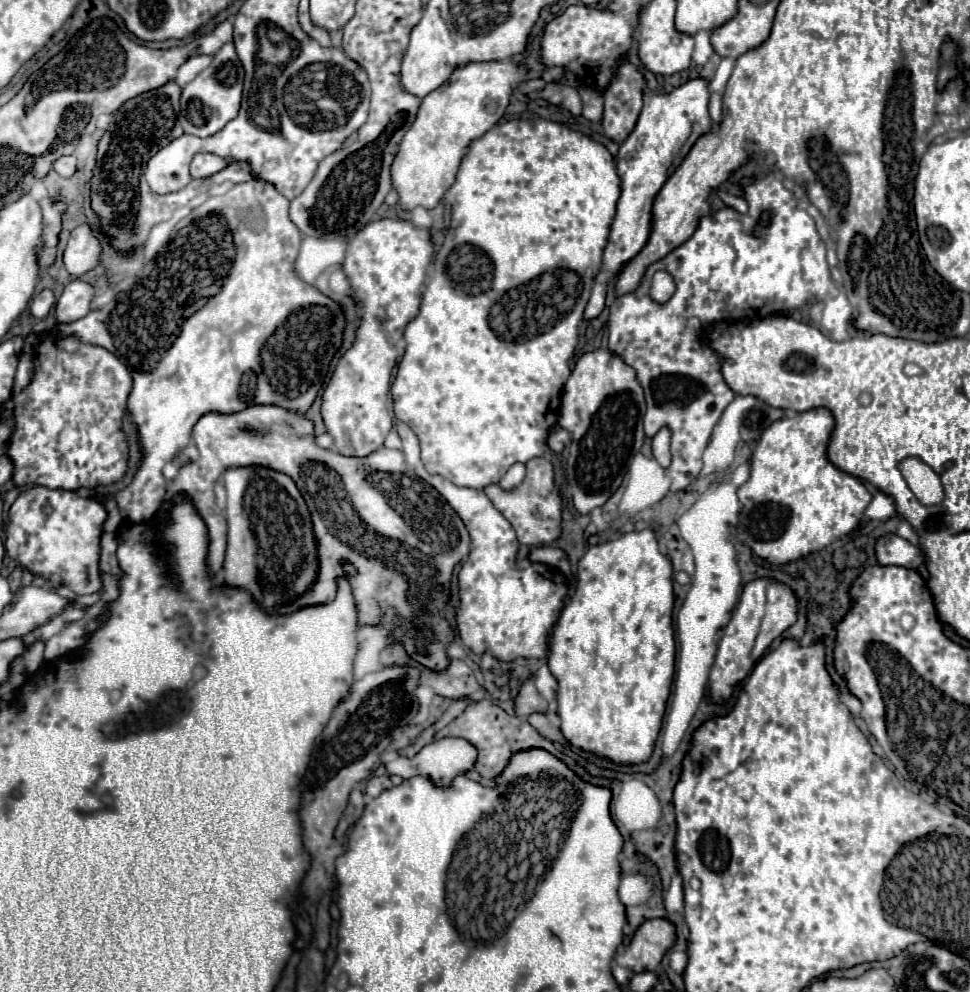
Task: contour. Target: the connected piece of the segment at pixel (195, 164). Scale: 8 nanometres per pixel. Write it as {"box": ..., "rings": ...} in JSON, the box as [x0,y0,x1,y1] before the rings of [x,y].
{"box":[191,154,227,178],"rings":[[[195,154],[191,160],[191,176],[193,178],[207,178],[211,174],[215,174],[217,170],[223,170],[227,166],[227,162],[221,156],[215,154]]]}

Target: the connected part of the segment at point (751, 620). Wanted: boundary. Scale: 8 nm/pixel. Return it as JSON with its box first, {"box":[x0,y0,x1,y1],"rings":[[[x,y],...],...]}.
{"box":[709,578,799,702],"rings":[[[755,578],[749,584],[745,584],[733,618],[729,620],[729,626],[725,628],[725,634],[719,642],[715,662],[711,666],[709,692],[715,702],[729,700],[733,686],[753,670],[753,666],[769,648],[769,644],[777,636],[781,636],[791,624],[795,624],[797,608],[799,608],[797,594],[787,584],[775,578]]]}

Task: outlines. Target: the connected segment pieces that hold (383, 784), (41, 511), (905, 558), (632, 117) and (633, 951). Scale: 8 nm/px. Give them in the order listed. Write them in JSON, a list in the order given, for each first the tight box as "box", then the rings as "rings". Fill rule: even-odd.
[{"box":[365,776,393,798],"rings":[[[373,776],[373,778],[367,782],[365,794],[367,794],[367,798],[375,798],[377,794],[381,794],[383,790],[387,790],[387,788],[391,788],[391,786],[393,786],[393,784],[391,784],[389,776]]]},{"box":[3,486,105,594],"rings":[[[33,486],[23,490],[9,508],[9,524],[3,526],[5,552],[31,574],[67,586],[75,594],[93,594],[101,590],[101,522],[105,522],[105,510],[97,500],[81,498],[71,490]]]},{"box":[875,534,925,570],"rings":[[[897,534],[883,536],[877,540],[875,546],[875,556],[879,560],[879,564],[887,566],[887,564],[895,564],[895,566],[905,566],[905,568],[913,568],[917,570],[919,564],[925,560],[923,552],[919,546],[899,538]]]},{"box":[603,62,643,142],"rings":[[[631,62],[621,64],[603,96],[603,130],[611,140],[623,142],[635,128],[635,122],[643,108],[643,88],[643,74]]]},{"box":[615,918,677,972],"rings":[[[667,918],[647,920],[637,928],[625,954],[615,956],[615,962],[631,968],[633,972],[647,972],[647,970],[653,972],[661,964],[665,952],[675,942],[677,942],[677,932],[671,920]]]}]

